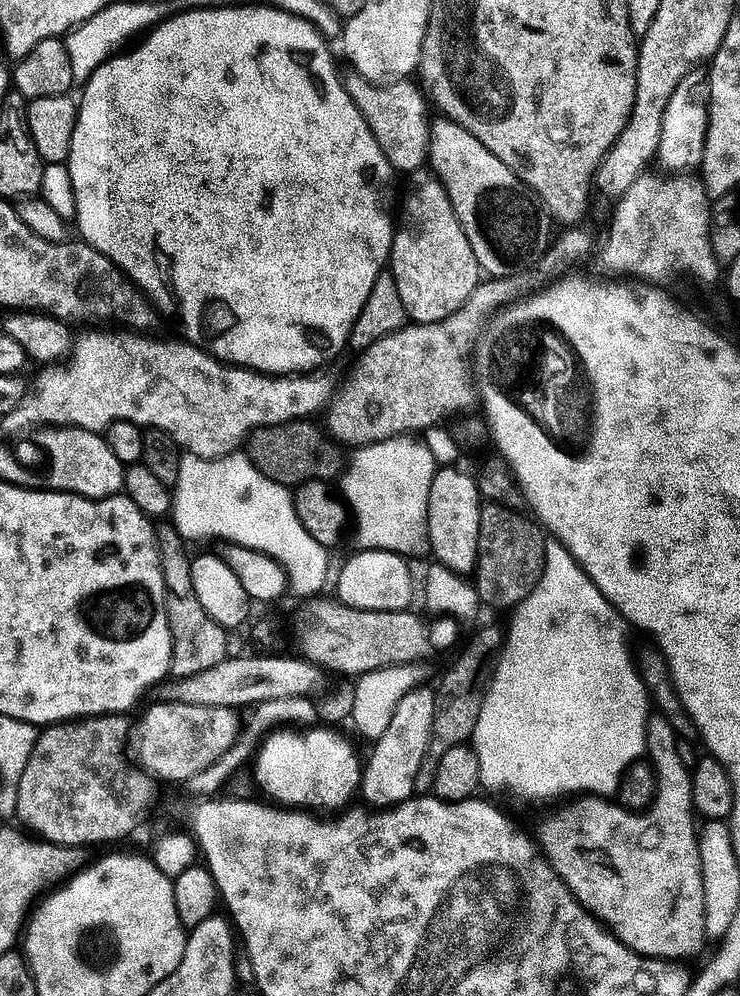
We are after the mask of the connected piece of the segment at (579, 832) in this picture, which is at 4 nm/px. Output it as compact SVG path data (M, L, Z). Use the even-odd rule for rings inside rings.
M661 714L649 715L648 734L654 738L654 752L656 748L660 755L658 791L652 807L641 814L629 812L612 802L601 802L596 798L583 799L584 802L573 808L559 811L554 823L546 829L546 855L552 863L552 869L560 875L562 882L566 882L576 901L631 952L656 962L680 962L676 960L688 960L698 955L708 940L704 917L704 871L697 817L692 802L692 772L678 758L678 735L667 717Z

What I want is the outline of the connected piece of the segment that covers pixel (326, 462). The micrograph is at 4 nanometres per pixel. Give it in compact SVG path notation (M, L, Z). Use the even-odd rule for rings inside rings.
M293 422L291 424L275 424L273 428L260 428L253 432L246 441L246 455L270 482L278 482L283 488L295 490L302 484L308 484L311 480L323 480L325 482L335 481L335 476L340 471L345 471L346 456L343 456L341 445L329 436L323 427L315 428L312 422Z

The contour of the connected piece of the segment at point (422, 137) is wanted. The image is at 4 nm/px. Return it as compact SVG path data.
M352 74L346 83L350 98L354 98L354 106L358 106L362 118L366 118L393 170L403 174L421 171L428 164L428 147L432 141L432 124L428 120L430 104L425 93L411 79L379 85Z

